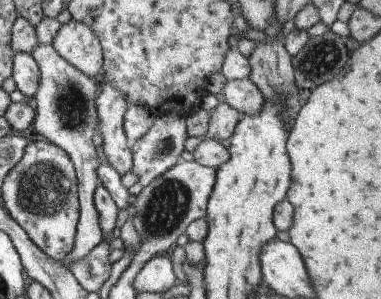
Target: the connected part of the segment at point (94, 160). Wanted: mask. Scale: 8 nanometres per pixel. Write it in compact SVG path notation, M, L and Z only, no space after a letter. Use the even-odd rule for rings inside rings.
M38 43L30 55L37 63L39 71L37 91L31 99L34 109L32 127L37 134L67 153L77 179L79 218L73 237L73 247L61 261L61 265L69 271L73 261L81 261L102 239L101 227L97 223L97 211L93 204L93 193L99 183L95 175L99 161L93 143L97 131L97 111L95 111L95 99L98 96L97 81L83 75L77 67L69 65L55 53L52 45Z

